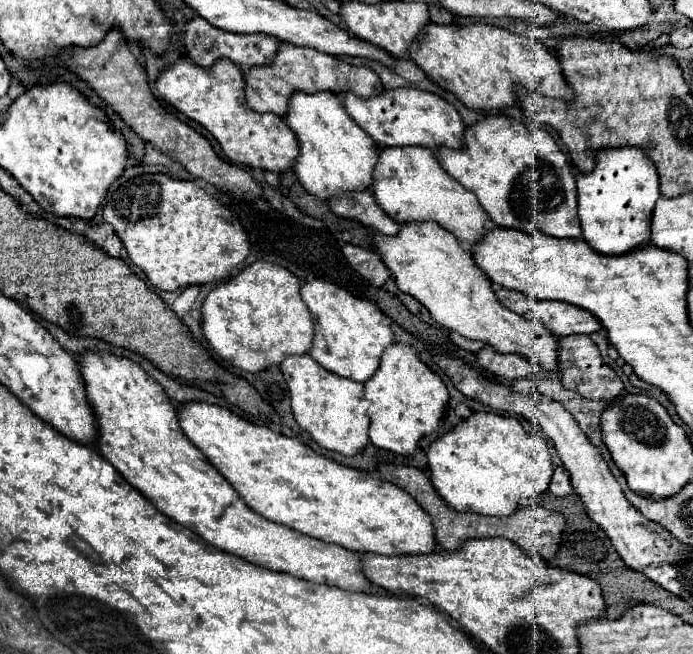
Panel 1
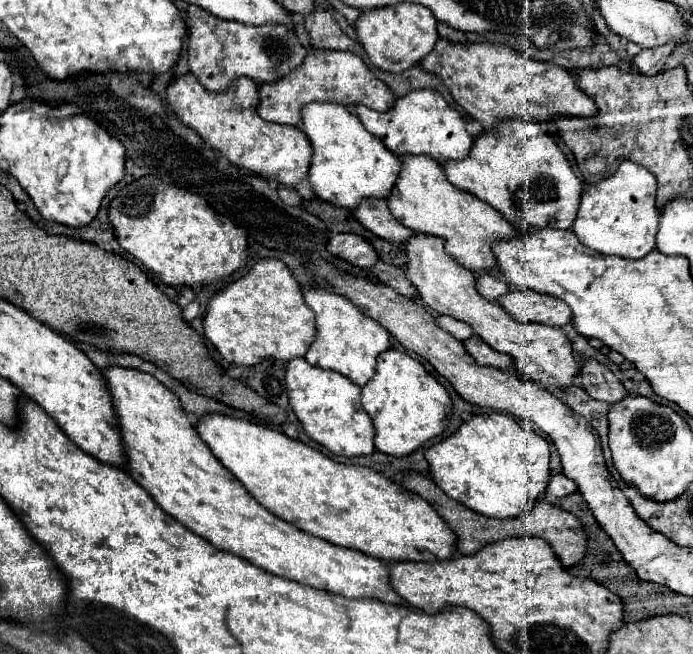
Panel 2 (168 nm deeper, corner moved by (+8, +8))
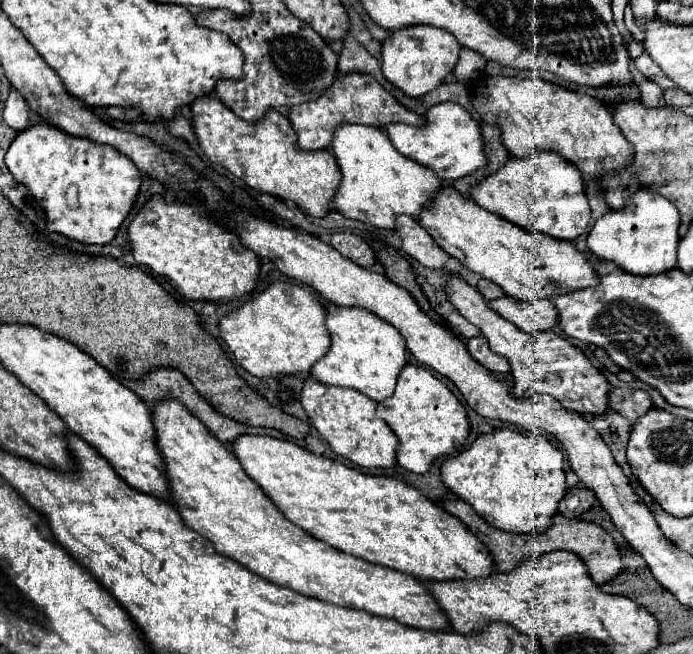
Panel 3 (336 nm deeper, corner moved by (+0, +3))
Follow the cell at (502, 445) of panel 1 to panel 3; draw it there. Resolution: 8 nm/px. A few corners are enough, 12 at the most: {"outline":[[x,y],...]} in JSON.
{"outline":[[507,427],[441,479],[487,523],[545,531],[567,491],[563,453]]}

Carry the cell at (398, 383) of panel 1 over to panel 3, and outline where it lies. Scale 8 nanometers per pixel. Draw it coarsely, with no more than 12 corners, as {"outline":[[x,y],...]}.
{"outline":[[405,365],[375,415],[399,439],[397,463],[425,473],[461,449],[459,399]]}

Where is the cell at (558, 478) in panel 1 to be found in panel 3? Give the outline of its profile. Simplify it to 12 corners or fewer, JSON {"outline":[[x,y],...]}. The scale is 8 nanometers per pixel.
{"outline":[[573,487],[559,503],[563,517],[579,517],[597,503],[587,487]]}

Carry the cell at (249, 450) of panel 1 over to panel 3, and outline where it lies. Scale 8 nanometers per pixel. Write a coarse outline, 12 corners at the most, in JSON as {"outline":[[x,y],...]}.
{"outline":[[269,435],[233,455],[285,519],[419,581],[487,547],[399,479]]}

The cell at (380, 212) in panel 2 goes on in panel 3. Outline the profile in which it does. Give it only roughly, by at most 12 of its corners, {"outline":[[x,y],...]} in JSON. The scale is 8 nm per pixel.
{"outline":[[397,215],[403,251],[441,269],[449,255],[409,215]]}

